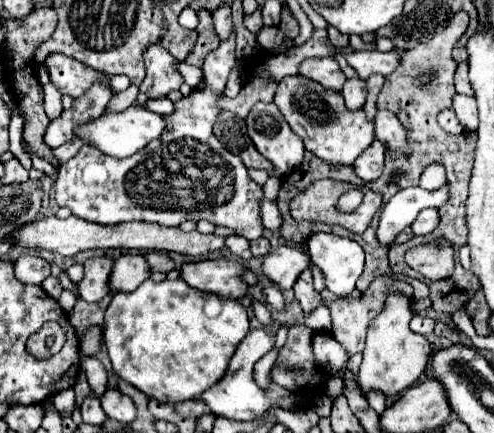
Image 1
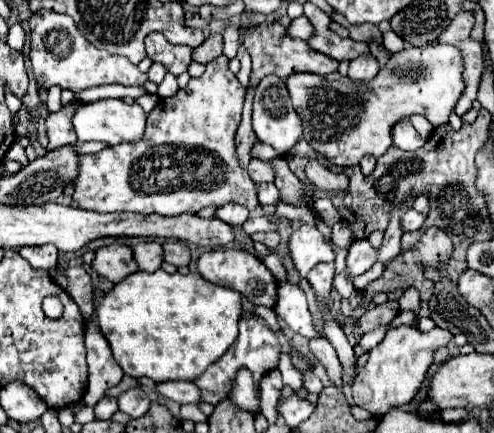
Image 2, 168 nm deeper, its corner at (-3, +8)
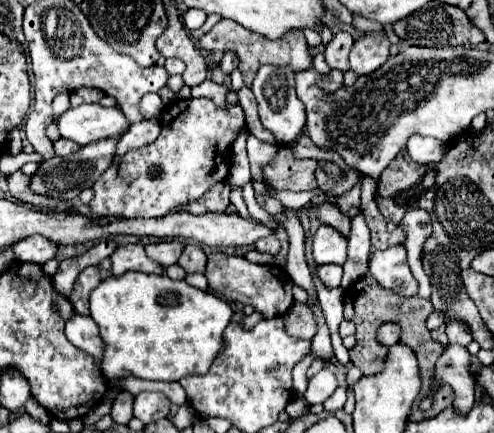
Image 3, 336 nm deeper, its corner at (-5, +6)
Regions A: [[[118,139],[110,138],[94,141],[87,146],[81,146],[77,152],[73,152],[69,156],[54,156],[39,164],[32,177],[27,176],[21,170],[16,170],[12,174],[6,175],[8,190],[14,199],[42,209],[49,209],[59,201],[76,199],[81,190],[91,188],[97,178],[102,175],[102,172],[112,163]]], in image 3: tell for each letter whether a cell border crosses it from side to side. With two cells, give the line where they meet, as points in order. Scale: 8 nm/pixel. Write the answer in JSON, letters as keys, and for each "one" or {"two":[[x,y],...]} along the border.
{"A":{"two":[[31,177],[28,182],[28,188],[34,194],[49,197],[54,203]]}}

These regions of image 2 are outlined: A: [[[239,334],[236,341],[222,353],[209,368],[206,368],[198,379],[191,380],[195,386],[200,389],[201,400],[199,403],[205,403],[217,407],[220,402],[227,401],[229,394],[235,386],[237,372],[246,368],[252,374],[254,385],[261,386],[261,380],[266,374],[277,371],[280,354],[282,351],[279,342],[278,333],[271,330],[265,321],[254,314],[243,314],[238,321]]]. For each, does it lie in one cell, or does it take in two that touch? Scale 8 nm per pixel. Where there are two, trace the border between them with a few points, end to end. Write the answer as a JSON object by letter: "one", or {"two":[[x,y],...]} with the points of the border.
{"A":"one"}

